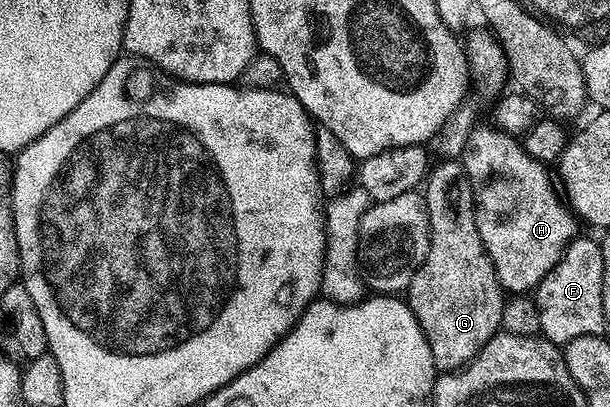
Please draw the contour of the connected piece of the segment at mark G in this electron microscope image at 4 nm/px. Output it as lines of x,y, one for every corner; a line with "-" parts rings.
442,161
424,180
430,222
428,253
408,288
408,302
432,349
439,372
457,371
475,359
502,326
504,292
480,241
474,216
474,190
458,161

